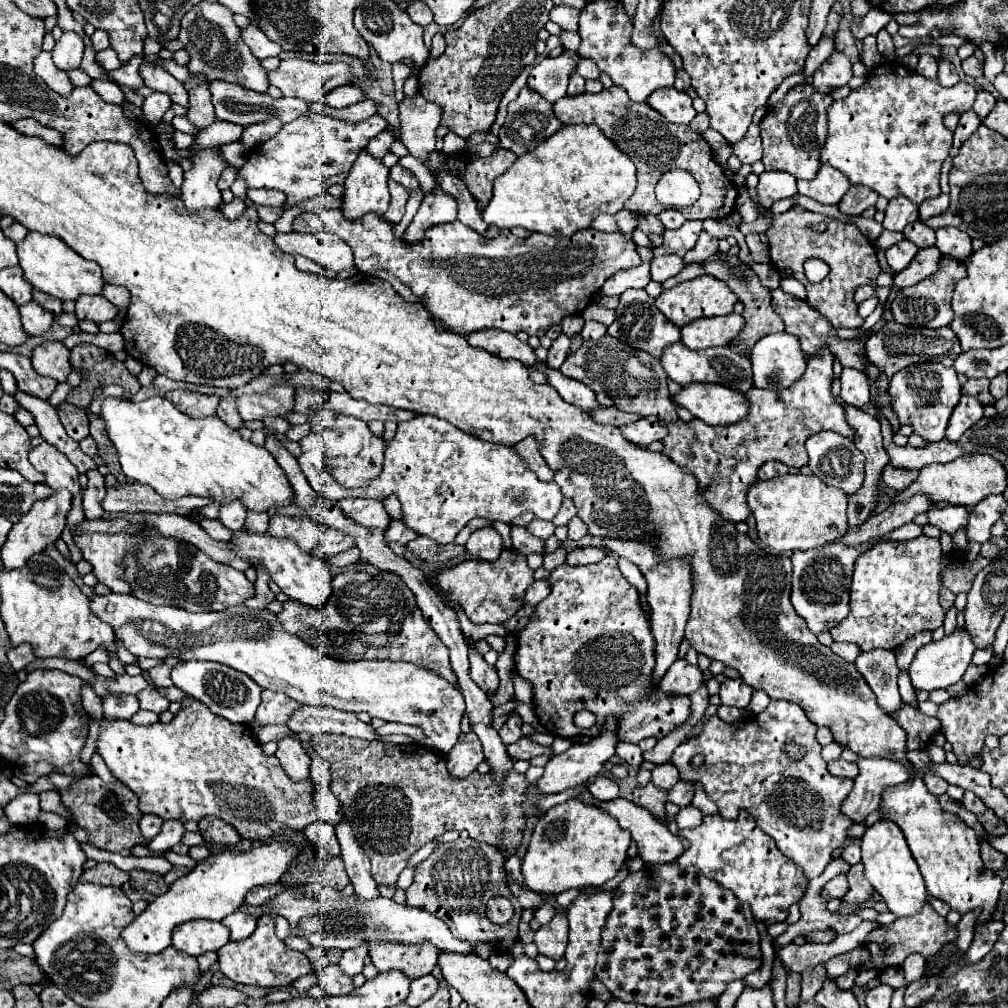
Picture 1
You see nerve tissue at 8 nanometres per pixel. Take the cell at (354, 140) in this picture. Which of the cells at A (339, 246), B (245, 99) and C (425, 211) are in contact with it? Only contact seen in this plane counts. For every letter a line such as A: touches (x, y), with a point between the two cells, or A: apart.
A: apart
B: touches (295, 119)
C: apart

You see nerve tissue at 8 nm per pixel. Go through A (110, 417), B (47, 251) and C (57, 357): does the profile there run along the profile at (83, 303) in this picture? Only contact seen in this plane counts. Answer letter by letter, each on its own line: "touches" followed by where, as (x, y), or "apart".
A: apart
B: touches (87, 294)
C: apart

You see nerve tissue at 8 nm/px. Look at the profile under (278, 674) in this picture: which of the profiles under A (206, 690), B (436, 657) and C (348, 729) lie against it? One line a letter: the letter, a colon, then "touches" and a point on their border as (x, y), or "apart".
A: touches (229, 667)
B: touches (361, 659)
C: touches (331, 707)

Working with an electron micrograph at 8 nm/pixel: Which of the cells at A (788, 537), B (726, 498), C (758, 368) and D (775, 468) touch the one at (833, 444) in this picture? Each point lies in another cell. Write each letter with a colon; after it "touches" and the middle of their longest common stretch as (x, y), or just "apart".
A: touches (830, 485)
B: touches (820, 431)
C: apart
D: apart

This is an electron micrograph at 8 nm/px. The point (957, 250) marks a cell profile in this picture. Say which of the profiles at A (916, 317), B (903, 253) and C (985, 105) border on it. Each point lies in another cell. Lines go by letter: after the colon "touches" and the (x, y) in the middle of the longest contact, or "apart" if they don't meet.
A: touches (953, 258)
B: apart
C: apart

